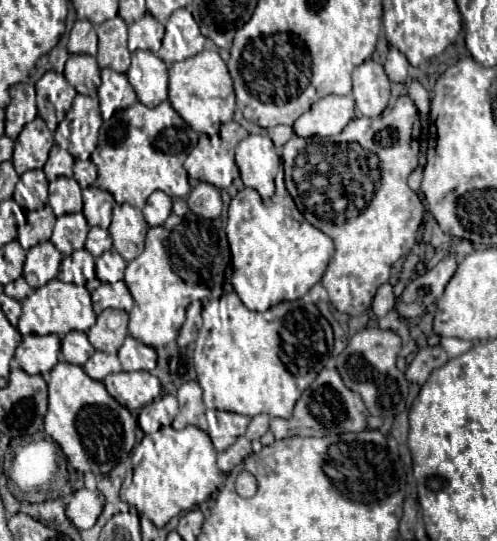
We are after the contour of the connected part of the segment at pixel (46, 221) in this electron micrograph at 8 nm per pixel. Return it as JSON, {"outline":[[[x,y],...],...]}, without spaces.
{"outline":[[[47,205],[43,211],[35,211],[25,219],[25,223],[19,227],[19,237],[17,241],[23,245],[23,249],[29,249],[41,241],[47,241],[51,237],[55,225],[55,215],[51,207]]]}

